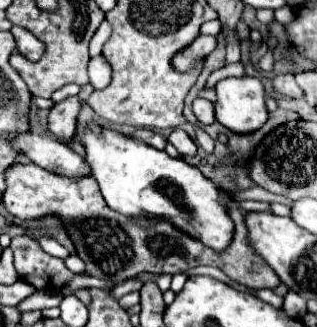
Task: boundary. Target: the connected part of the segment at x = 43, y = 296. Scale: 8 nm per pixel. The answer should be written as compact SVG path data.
M36 291L28 299L24 299L18 309L20 311L34 311L34 309L46 309L46 307L58 307L62 301L62 293L48 293L48 291Z

